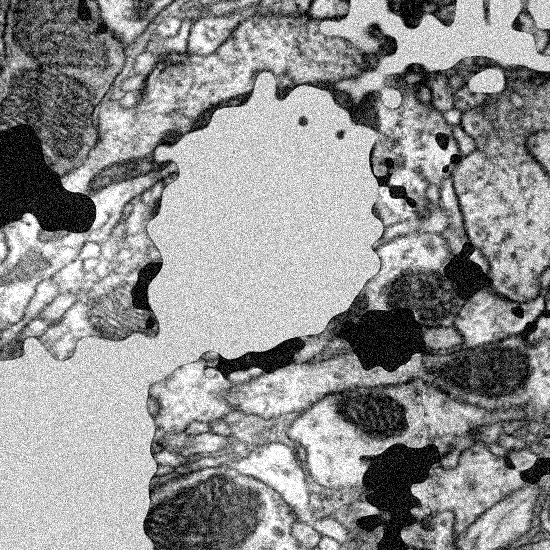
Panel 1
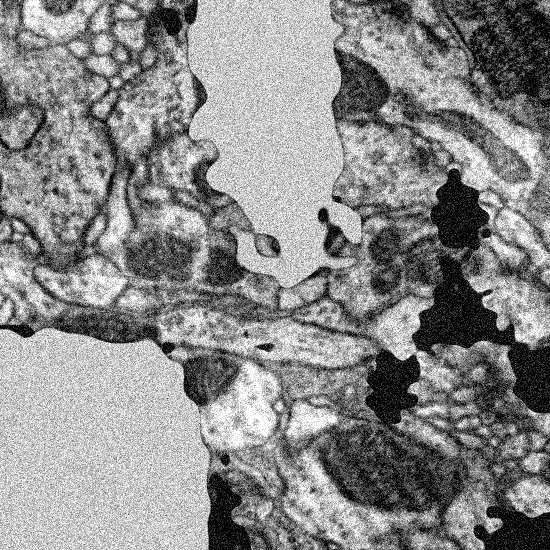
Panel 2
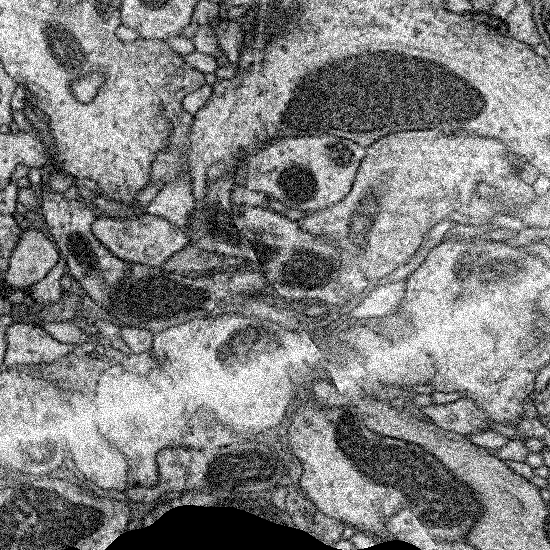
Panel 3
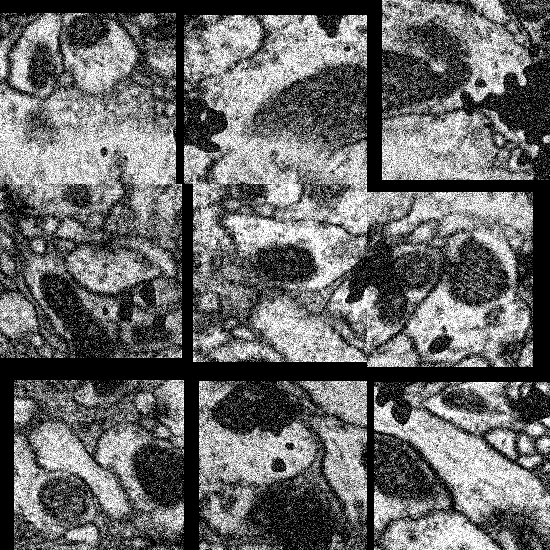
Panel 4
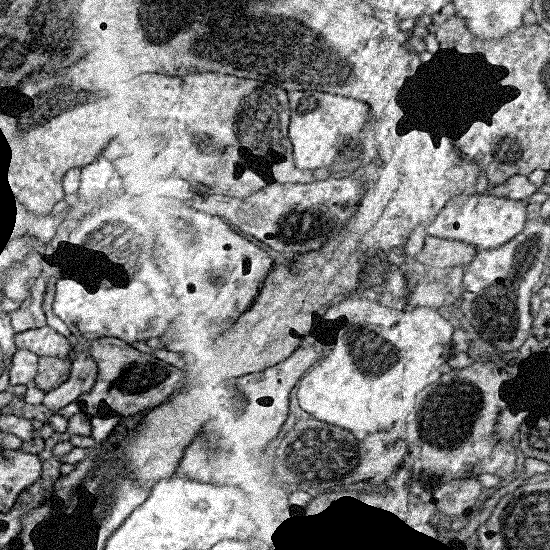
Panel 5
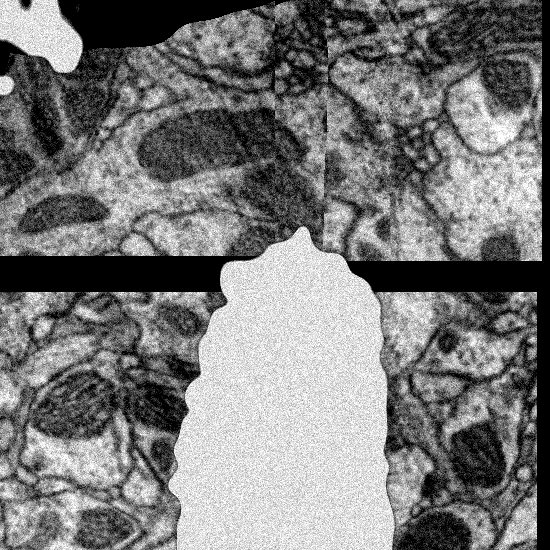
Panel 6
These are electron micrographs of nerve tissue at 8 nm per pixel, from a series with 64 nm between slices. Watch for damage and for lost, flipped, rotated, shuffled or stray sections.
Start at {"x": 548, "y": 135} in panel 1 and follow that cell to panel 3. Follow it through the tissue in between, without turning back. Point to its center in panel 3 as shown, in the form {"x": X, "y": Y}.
{"x": 85, "y": 89}

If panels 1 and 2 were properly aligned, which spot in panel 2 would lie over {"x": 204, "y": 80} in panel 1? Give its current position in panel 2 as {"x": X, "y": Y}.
{"x": 362, "y": 32}

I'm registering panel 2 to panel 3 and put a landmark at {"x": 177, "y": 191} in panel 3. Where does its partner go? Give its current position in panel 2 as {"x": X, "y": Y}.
{"x": 117, "y": 230}

